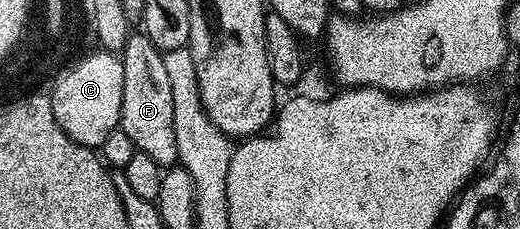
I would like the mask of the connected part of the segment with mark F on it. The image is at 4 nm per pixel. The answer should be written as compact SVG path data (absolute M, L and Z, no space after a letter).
M135 30L128 35L121 59L125 70L125 86L119 127L129 134L129 142L133 142L137 152L149 154L153 162L166 170L178 161L179 155L177 134L173 134L173 90L169 90L163 53L153 46L143 31Z

